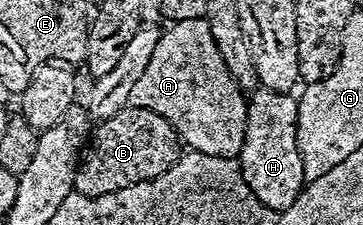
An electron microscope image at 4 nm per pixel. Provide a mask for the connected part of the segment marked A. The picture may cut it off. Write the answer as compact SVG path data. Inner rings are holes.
M208 19L178 20L169 27L173 28L166 30L153 50L153 58L145 74L140 75L139 87L135 93L136 103L155 114L166 116L192 151L212 156L240 157L246 133L251 127L251 104L247 96L245 100L245 92L235 72L229 69L230 61L218 41L214 25Z

